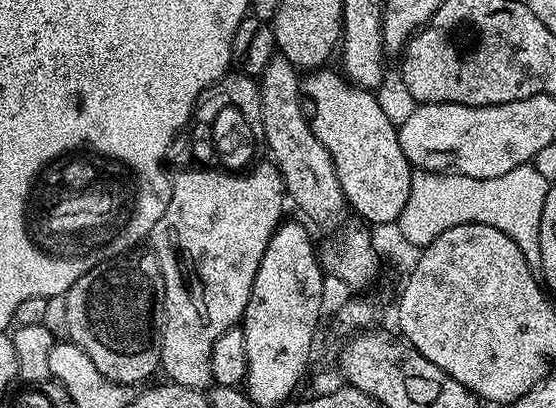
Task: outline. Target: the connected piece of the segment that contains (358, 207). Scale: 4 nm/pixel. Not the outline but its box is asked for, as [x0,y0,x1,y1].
[300,67,412,226]

